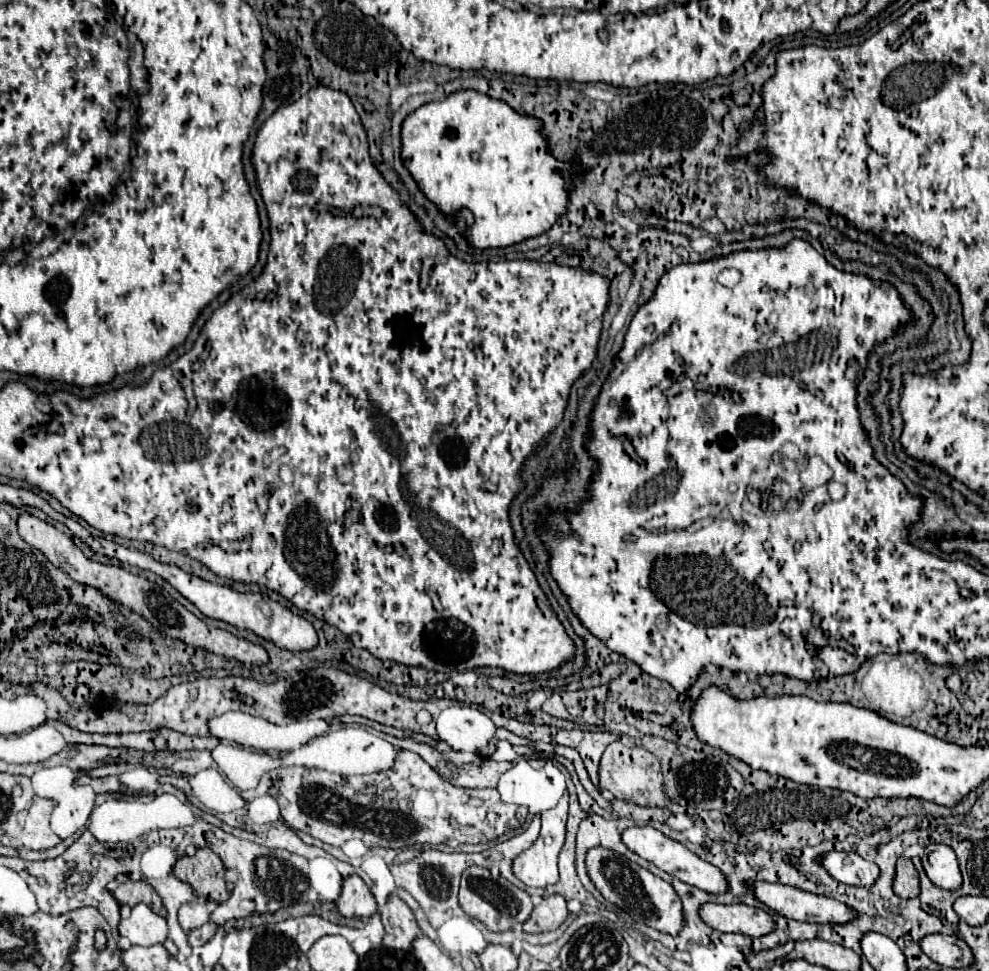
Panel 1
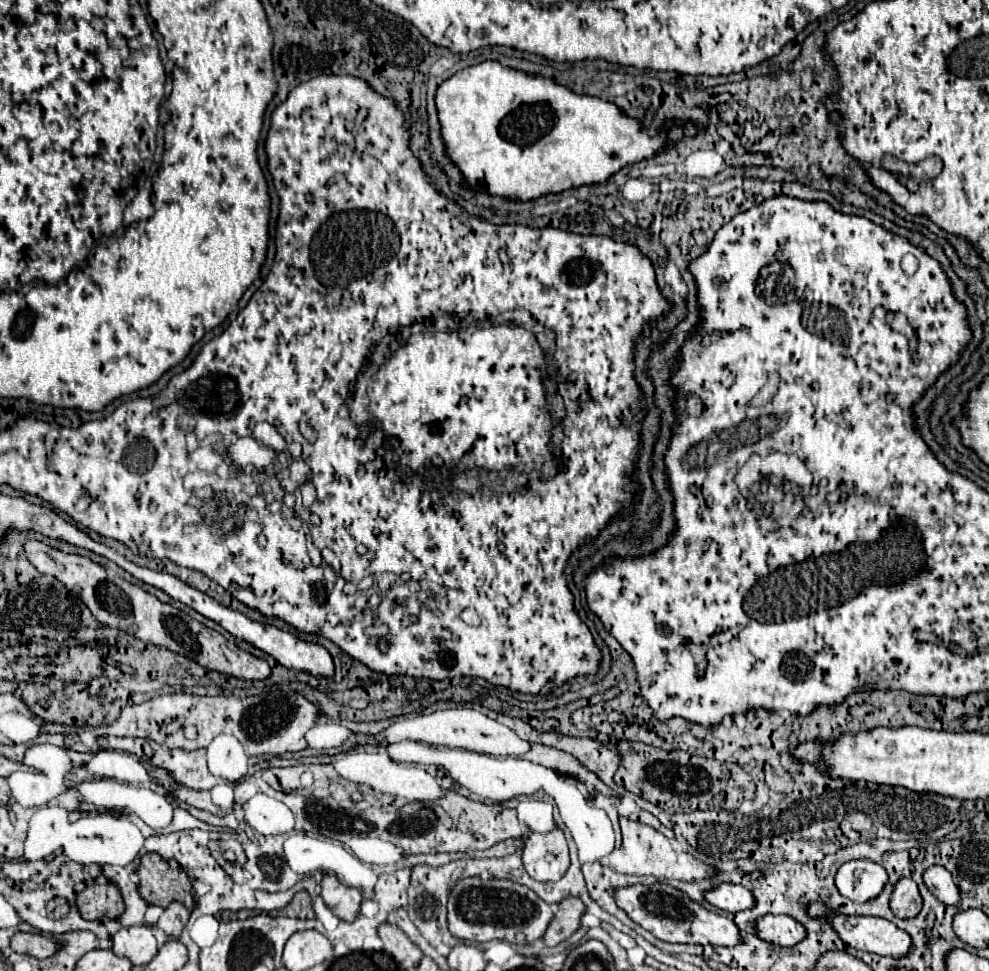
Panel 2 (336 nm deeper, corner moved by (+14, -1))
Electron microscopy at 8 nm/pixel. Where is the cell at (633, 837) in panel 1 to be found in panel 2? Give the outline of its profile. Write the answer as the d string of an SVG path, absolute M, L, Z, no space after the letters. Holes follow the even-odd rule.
M721 883L715 889L705 893L705 899L719 907L721 911L729 911L729 913L739 913L739 911L747 911L755 907L755 897L753 893L743 887L743 885L735 885L735 883Z

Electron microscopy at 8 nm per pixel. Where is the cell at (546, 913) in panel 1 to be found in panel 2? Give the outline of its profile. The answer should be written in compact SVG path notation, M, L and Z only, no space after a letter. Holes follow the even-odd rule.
M567 897L559 903L559 913L555 915L553 923L549 925L543 941L549 947L559 945L561 941L569 939L581 927L581 915L585 913L585 903L577 897Z

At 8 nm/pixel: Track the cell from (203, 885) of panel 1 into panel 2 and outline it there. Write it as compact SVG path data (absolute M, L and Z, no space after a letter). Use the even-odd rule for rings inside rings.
M145 853L141 857L137 875L137 891L149 905L159 905L165 909L171 901L179 901L189 911L195 907L189 875L183 869L171 869L169 863L157 853Z

